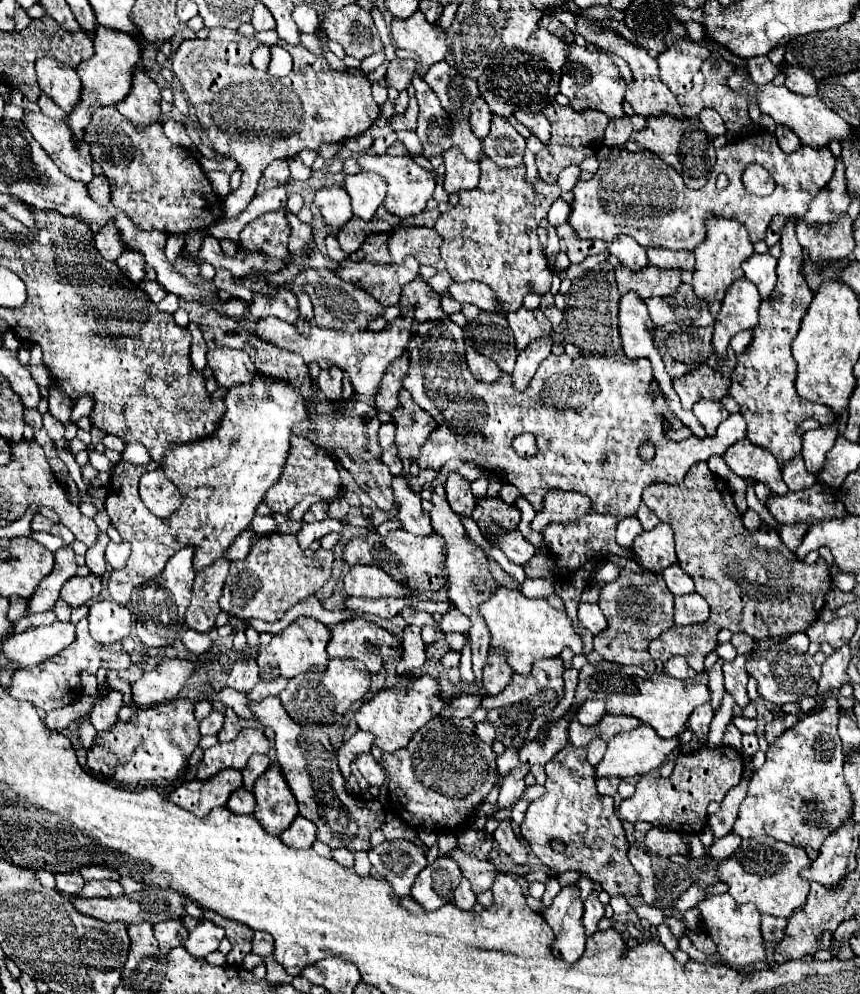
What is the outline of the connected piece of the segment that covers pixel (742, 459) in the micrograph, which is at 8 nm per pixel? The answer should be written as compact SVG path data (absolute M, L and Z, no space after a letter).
M748 439L730 445L728 451L724 453L724 461L736 475L744 479L752 477L756 481L766 483L772 493L776 495L788 493L788 487L782 481L782 469L776 463L776 459L772 459L772 455L768 455L768 451L764 451L762 447L748 443Z

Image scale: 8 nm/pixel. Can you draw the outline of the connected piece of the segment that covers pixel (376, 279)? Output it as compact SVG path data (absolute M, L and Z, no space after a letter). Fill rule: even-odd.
M408 257L402 265L396 263L374 265L368 261L346 259L342 261L342 269L336 271L336 275L342 275L342 279L358 283L380 303L390 307L390 305L398 305L402 287L412 279L416 279L418 263L412 257Z

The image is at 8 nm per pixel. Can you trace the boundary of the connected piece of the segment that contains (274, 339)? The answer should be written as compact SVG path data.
M264 317L264 319L256 319L256 331L254 335L264 341L264 343L272 343L274 347L298 353L304 357L306 365L312 362L328 361L332 365L342 367L348 377L350 383L354 387L354 399L360 399L368 405L374 405L376 393L380 389L382 377L386 373L386 369L390 367L390 363L394 363L408 347L410 341L410 331L408 331L408 323L412 323L412 319L408 317L398 317L396 321L392 321L384 331L380 333L362 333L362 335L340 335L336 331L328 331L328 329L318 329L314 327L308 335L300 335L296 333L296 329L276 317Z

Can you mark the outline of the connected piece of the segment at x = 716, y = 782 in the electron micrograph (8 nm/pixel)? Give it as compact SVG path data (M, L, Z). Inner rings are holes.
M702 747L688 755L680 755L668 779L645 775L639 780L634 795L622 801L618 807L620 819L630 823L648 821L654 827L698 835L706 827L708 803L722 801L726 791L738 785L738 781L742 779L742 769L744 769L744 763L740 753L728 747L718 747L718 749ZM728 779L732 779L732 783L728 783Z

